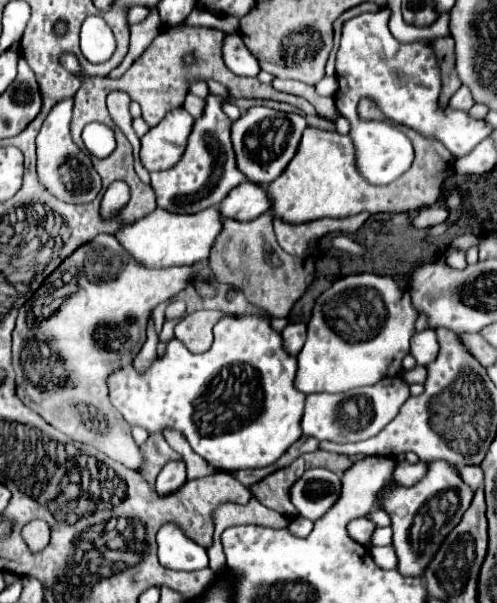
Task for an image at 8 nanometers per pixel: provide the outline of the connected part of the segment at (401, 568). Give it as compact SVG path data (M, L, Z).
M431 461L427 475L411 487L385 483L377 491L377 505L391 517L393 549L397 555L397 571L401 575L421 577L427 565L433 561L445 537L461 521L463 513L471 505L473 491L457 477L455 465L443 461Z

